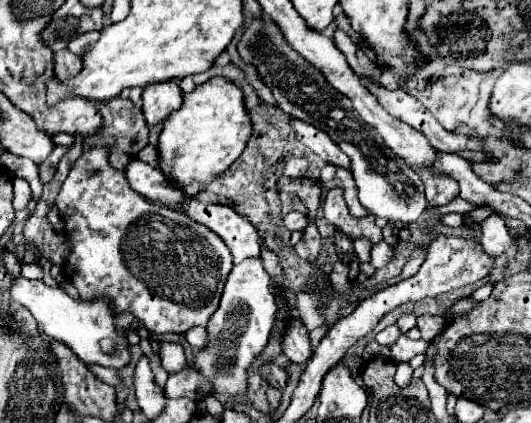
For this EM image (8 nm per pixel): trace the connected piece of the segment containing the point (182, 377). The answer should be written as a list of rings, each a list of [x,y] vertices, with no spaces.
[[[251,257],[233,265],[229,279],[225,283],[219,309],[213,313],[213,317],[207,323],[209,341],[205,349],[201,349],[195,355],[195,359],[185,365],[185,369],[177,373],[169,373],[165,385],[167,397],[169,399],[189,397],[193,401],[199,401],[213,393],[221,393],[225,397],[235,397],[235,399],[243,397],[249,387],[247,369],[263,353],[277,319],[275,313],[277,313],[277,303],[275,303],[273,283],[271,277],[265,273],[261,259]]]

